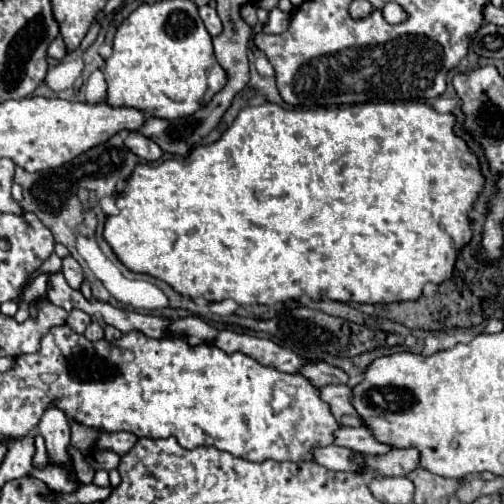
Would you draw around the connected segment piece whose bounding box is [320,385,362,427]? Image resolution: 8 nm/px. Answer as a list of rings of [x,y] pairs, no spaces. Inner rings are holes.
[[[346,385],[322,387],[320,399],[324,399],[330,405],[332,415],[338,419],[340,425],[346,425],[346,427],[360,427],[362,425],[354,407],[350,405],[350,387],[346,387]]]

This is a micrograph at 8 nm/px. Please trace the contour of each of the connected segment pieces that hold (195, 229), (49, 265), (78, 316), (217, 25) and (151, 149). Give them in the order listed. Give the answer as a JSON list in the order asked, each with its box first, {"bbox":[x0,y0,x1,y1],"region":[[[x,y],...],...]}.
[{"bbox":[104,99,486,305],"region":[[[434,99],[408,103],[370,101],[312,108],[284,108],[276,103],[246,107],[216,143],[196,147],[182,161],[166,159],[160,165],[140,163],[126,181],[124,193],[116,197],[116,207],[120,213],[106,219],[104,239],[130,271],[158,277],[176,293],[192,299],[204,299],[208,303],[232,299],[238,305],[274,305],[288,299],[300,299],[302,295],[342,303],[416,301],[422,297],[422,287],[426,283],[440,285],[454,275],[454,265],[458,259],[454,251],[460,251],[460,247],[472,239],[472,223],[468,215],[472,211],[472,203],[476,203],[486,183],[476,153],[462,137],[454,133],[456,117],[452,113],[442,115],[436,111],[431,105]]]},{"bbox":[39,253,62,273],"region":[[[56,253],[52,255],[43,263],[42,267],[39,269],[39,273],[48,272],[48,273],[57,273],[61,271],[62,259],[60,259]]]},{"bbox":[66,309,92,333],"region":[[[72,309],[70,315],[68,315],[68,319],[66,319],[66,325],[68,325],[70,329],[74,329],[76,333],[84,333],[84,329],[90,325],[90,321],[92,321],[90,315],[86,315],[84,311]]]},{"bbox":[200,5,222,37],"region":[[[210,5],[200,7],[200,17],[202,17],[202,21],[204,21],[204,25],[206,25],[206,29],[208,29],[208,33],[210,33],[212,37],[220,35],[222,23],[220,23],[220,17],[218,17],[218,13],[216,13],[214,7],[210,7]]]},{"bbox":[124,133,162,161],"region":[[[128,133],[124,143],[134,155],[138,155],[144,161],[158,161],[162,157],[162,149],[154,141],[150,141],[148,137],[144,137],[140,133]]]}]

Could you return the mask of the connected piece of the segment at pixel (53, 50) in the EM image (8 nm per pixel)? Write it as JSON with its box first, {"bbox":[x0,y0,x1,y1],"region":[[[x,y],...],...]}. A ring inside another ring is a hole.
{"bbox":[47,37,66,59],"region":[[[57,37],[48,47],[47,53],[49,56],[56,58],[56,59],[62,59],[66,56],[66,46],[61,37]]]}

